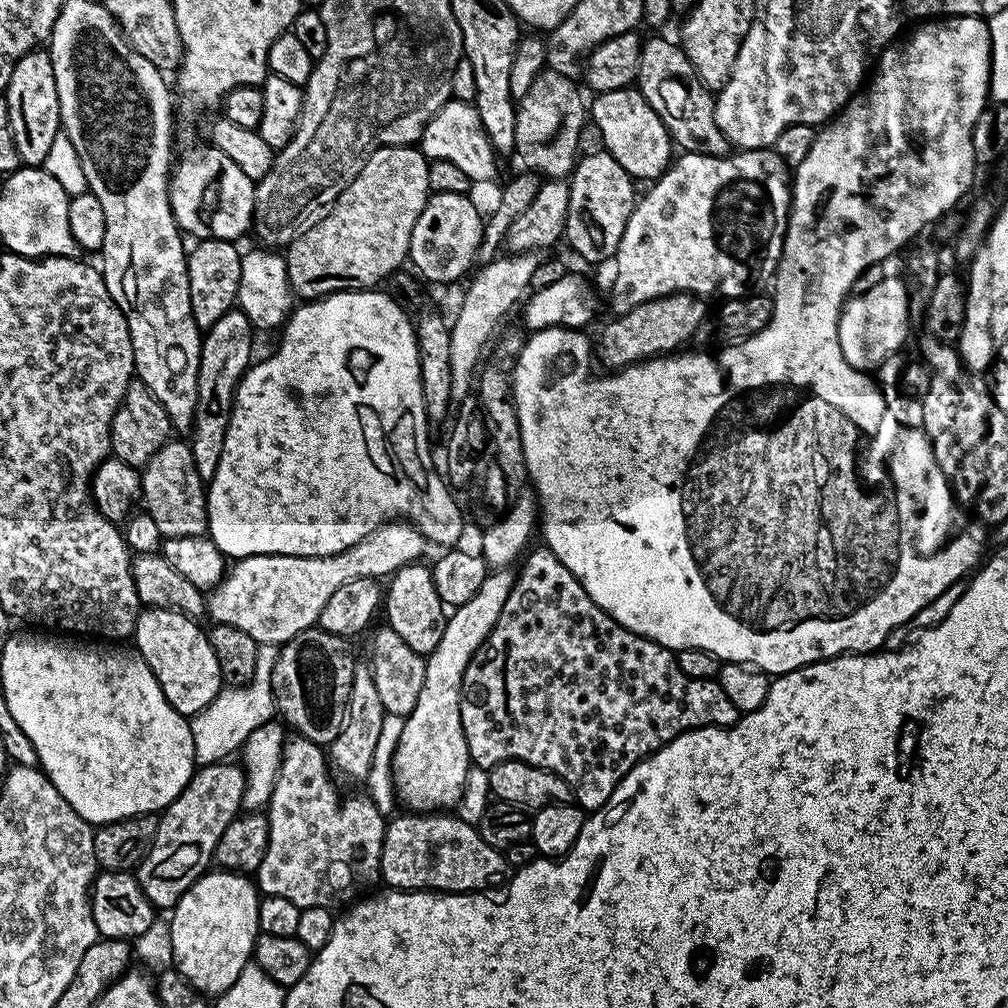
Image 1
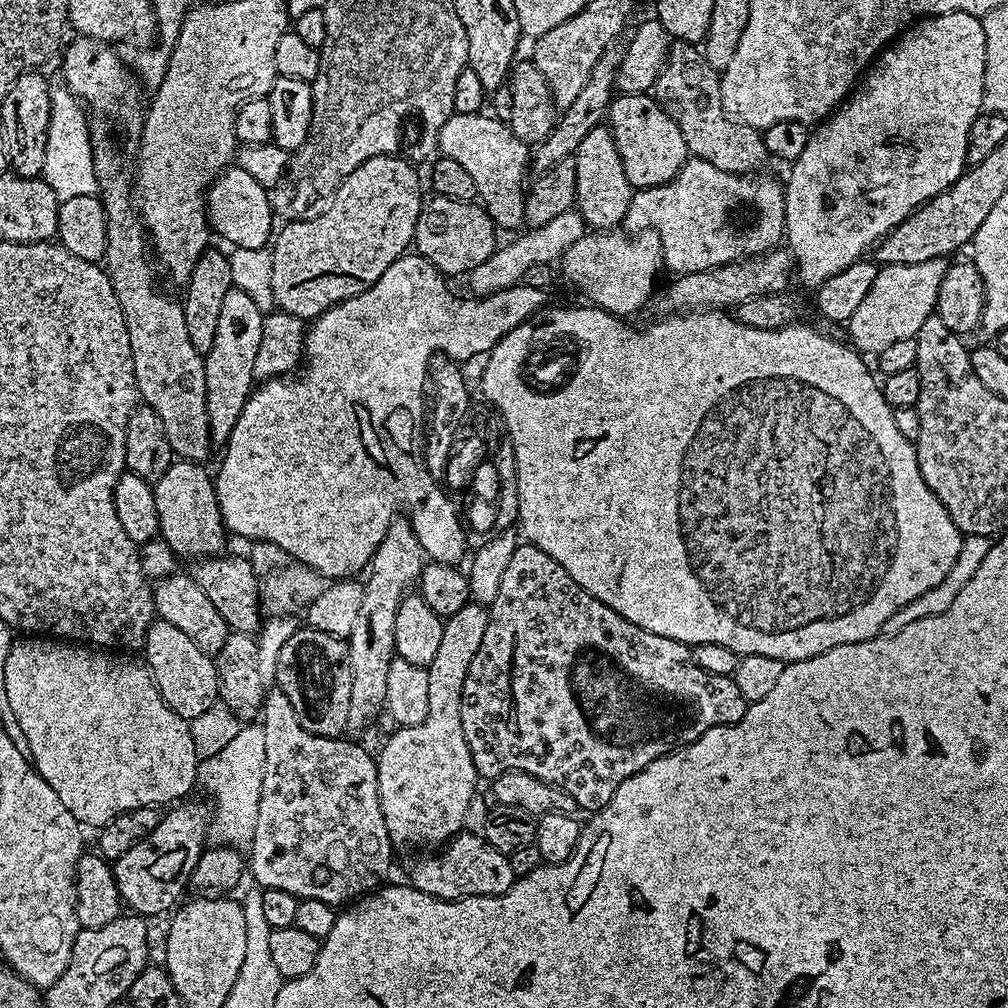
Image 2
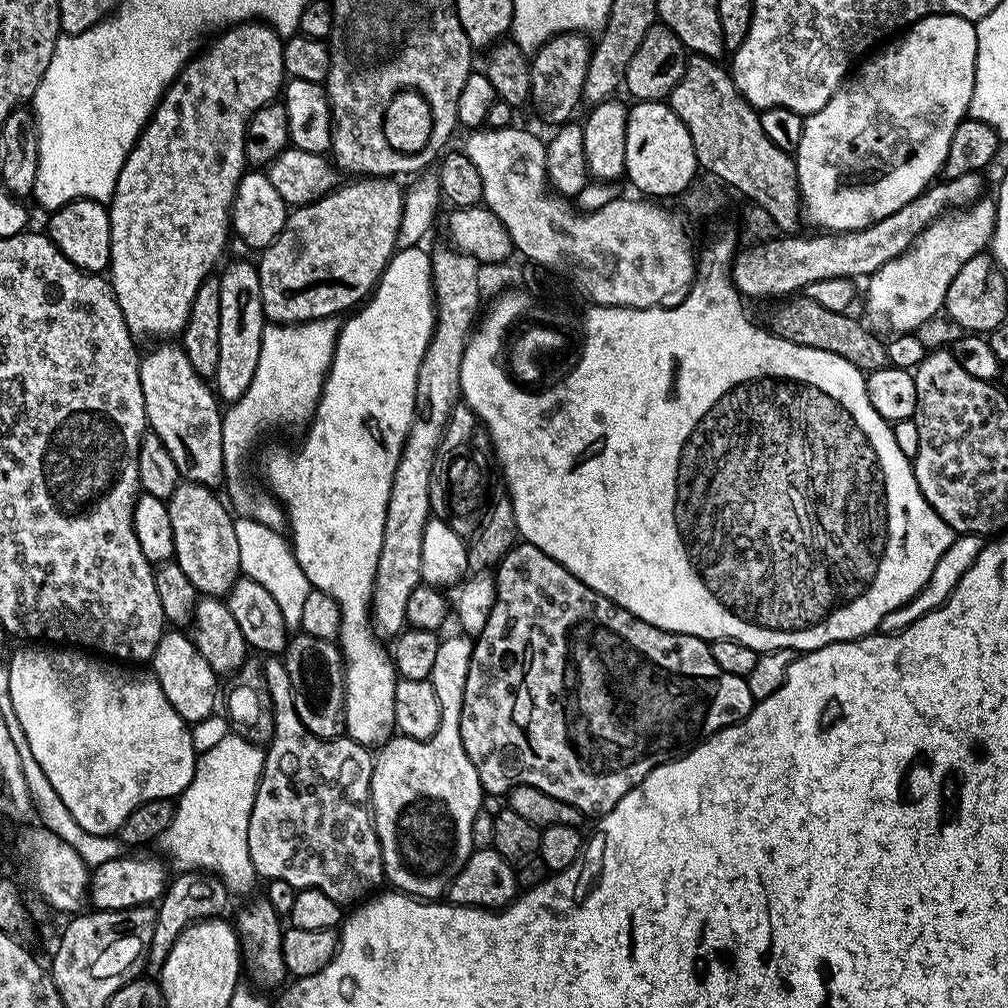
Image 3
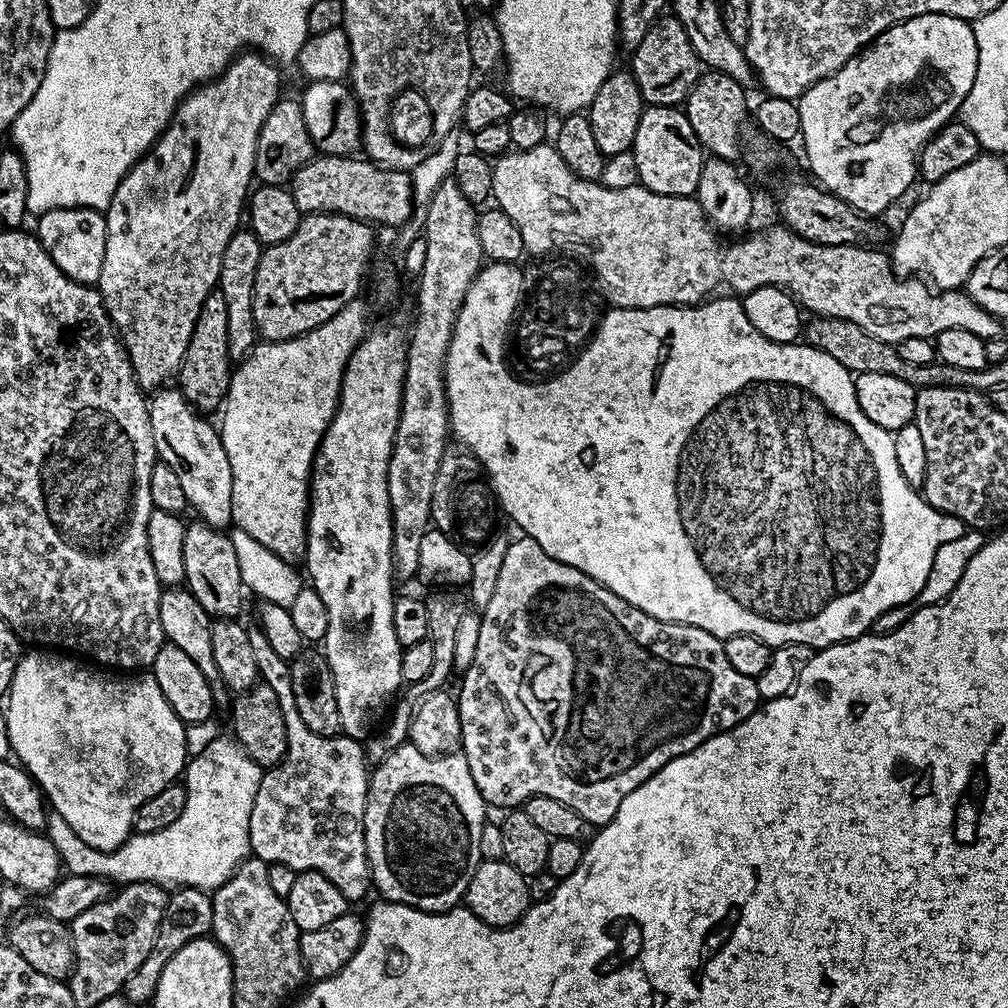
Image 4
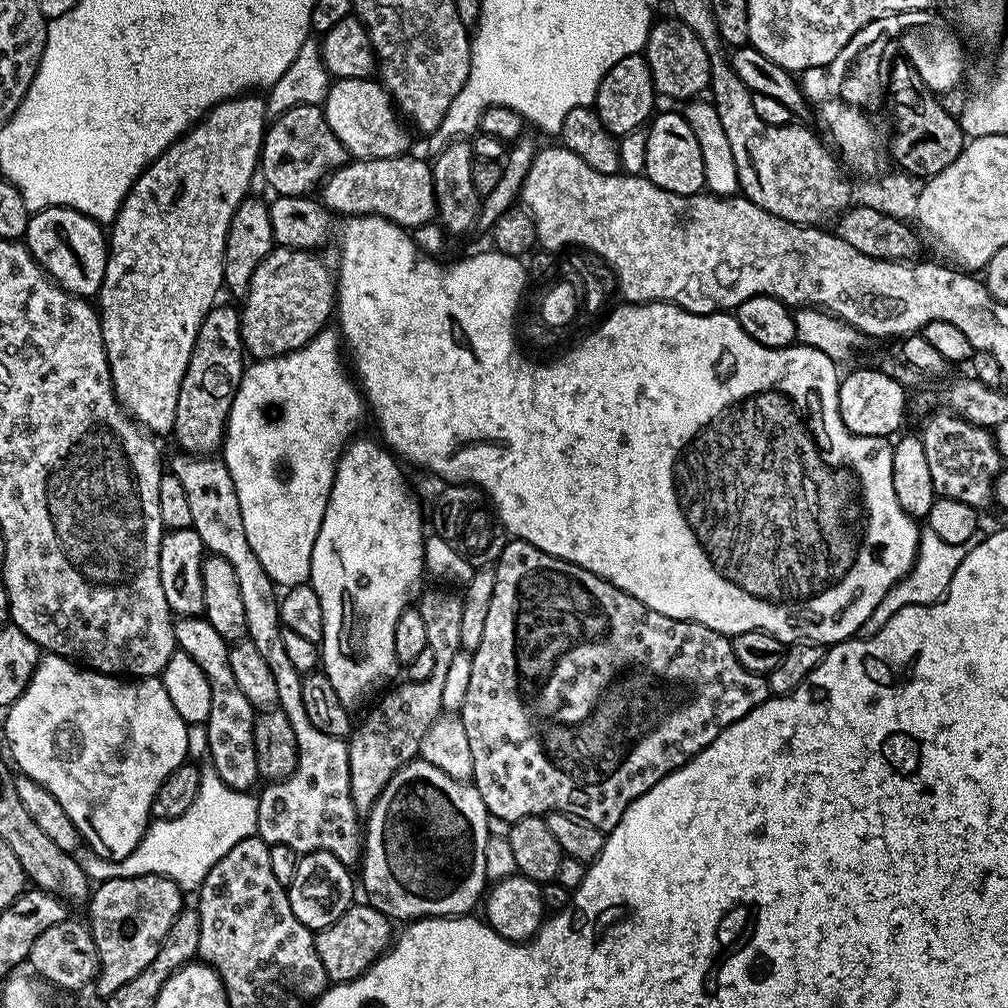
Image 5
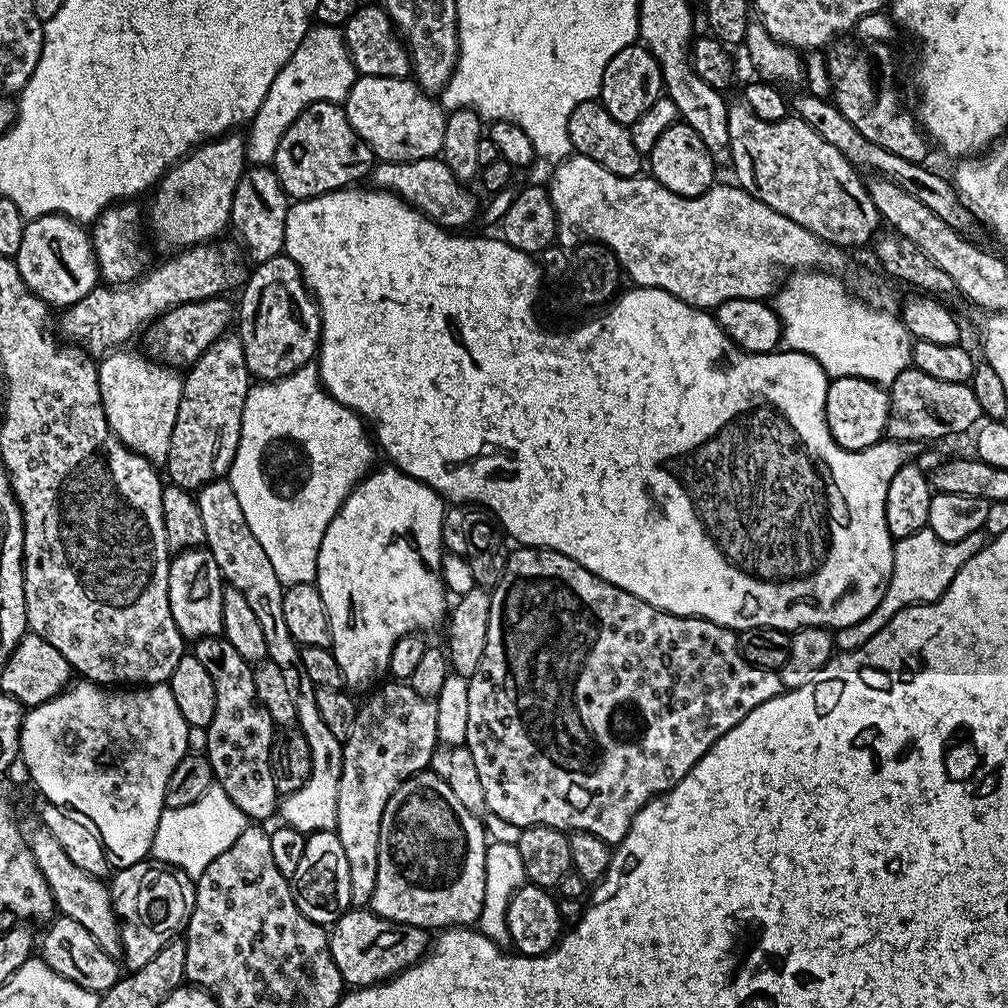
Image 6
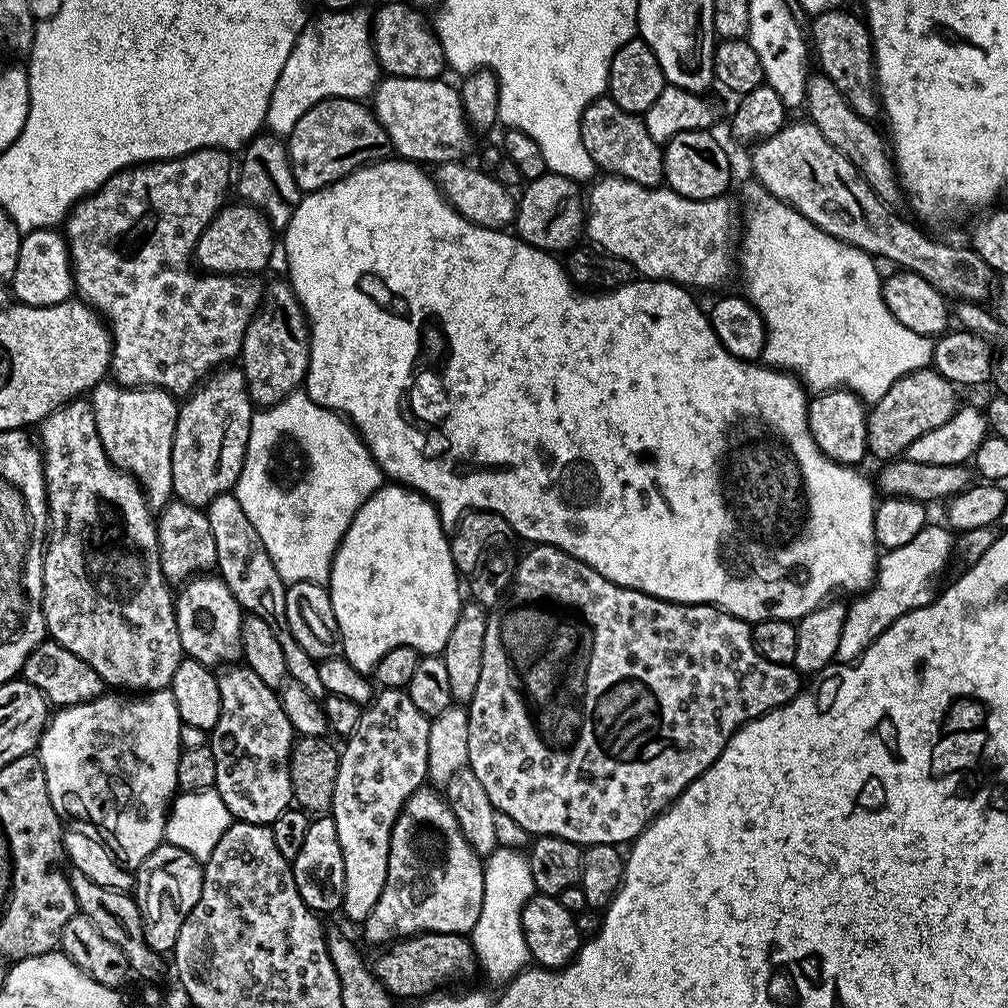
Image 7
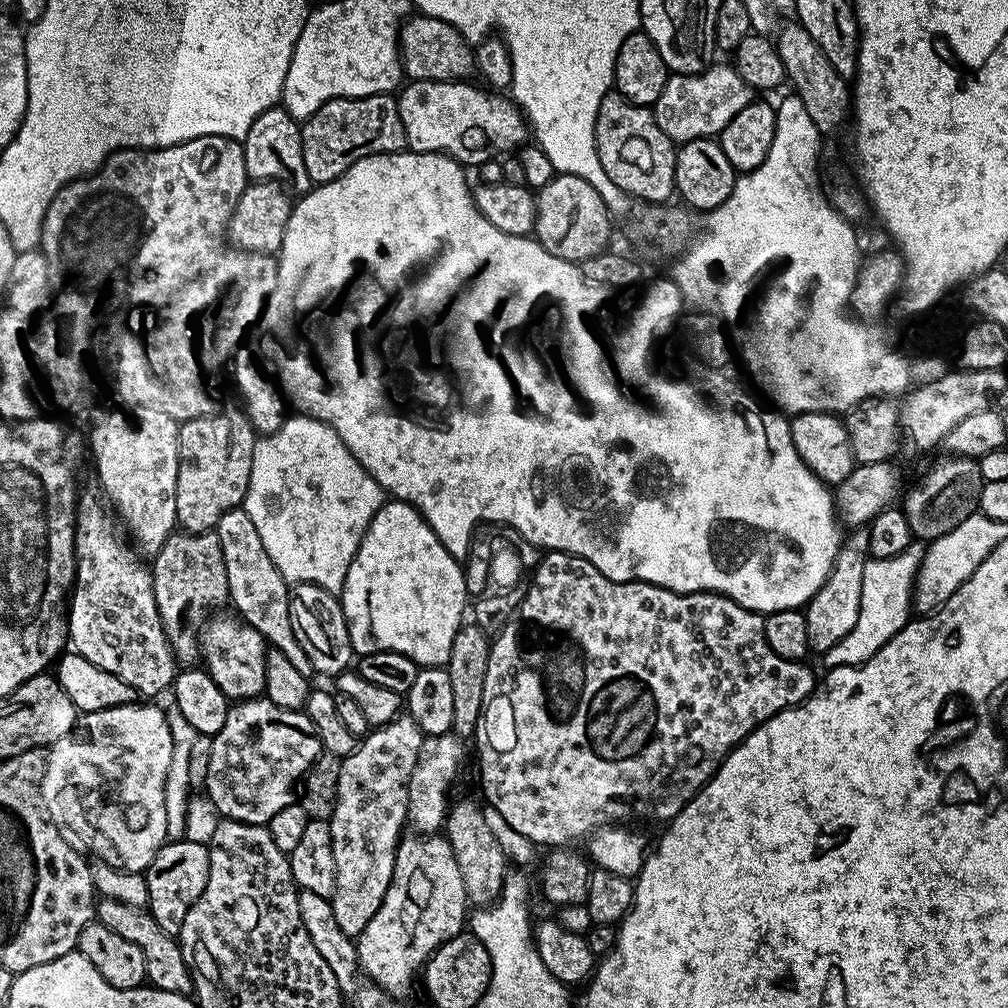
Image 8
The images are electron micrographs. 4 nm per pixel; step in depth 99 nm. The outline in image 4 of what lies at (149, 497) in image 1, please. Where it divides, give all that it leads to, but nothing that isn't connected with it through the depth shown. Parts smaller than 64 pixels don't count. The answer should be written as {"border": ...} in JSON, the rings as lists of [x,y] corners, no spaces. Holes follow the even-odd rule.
{"border":[[[203,522],[189,523],[186,527],[186,543],[182,546],[182,556],[186,562],[186,574],[184,584],[188,591],[202,602],[202,610],[206,610],[209,616],[222,620],[231,620],[239,617],[244,608],[244,594],[246,587],[242,580],[242,573],[238,568],[238,557],[234,550],[234,542],[231,535],[218,528],[212,528]]]}

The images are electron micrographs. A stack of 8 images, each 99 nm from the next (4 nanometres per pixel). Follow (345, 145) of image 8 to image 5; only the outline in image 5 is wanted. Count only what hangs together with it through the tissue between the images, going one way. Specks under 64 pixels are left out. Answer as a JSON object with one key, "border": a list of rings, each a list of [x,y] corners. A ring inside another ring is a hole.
{"border":[[[299,104],[275,117],[267,125],[260,147],[259,175],[273,188],[276,196],[303,196],[311,188],[349,163],[350,157],[324,117],[318,104]]]}

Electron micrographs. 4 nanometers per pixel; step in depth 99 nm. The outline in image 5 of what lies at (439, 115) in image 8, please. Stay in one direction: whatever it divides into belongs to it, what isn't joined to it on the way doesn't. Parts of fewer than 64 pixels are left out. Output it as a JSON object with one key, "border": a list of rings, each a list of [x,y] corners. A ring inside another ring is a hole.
{"border":[[[372,78],[366,80],[337,79],[329,87],[322,107],[330,130],[334,132],[338,142],[342,142],[349,157],[357,160],[377,160],[391,156],[403,156],[409,151],[408,132],[400,125],[401,117],[383,83]]]}

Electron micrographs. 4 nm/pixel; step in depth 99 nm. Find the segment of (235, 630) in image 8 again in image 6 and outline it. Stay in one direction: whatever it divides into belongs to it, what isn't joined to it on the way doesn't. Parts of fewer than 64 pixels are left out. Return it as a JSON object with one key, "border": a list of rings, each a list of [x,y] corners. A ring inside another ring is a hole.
{"border":[[[207,547],[188,548],[171,557],[168,566],[170,614],[174,614],[174,626],[178,626],[185,641],[195,642],[202,636],[223,633],[222,594],[225,587],[224,575],[218,570],[218,562],[214,562],[214,554],[210,554]]]}

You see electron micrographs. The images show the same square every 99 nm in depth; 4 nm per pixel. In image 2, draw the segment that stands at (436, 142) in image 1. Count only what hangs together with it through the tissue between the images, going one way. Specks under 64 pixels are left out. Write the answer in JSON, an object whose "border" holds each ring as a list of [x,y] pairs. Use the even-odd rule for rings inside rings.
{"border":[[[454,114],[446,126],[442,126],[438,148],[443,155],[459,162],[470,174],[470,178],[474,178],[479,203],[487,208],[493,224],[501,229],[519,229],[525,223],[524,172],[526,176],[530,168],[530,148],[512,133],[505,121],[491,114]]]}

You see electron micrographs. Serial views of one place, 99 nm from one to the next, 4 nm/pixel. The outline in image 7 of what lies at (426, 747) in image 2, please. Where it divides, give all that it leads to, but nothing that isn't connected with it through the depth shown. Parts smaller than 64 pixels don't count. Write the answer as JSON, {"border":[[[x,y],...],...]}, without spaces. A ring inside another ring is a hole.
{"border":[[[425,786],[418,789],[402,806],[398,818],[394,822],[394,830],[390,834],[390,866],[386,870],[386,886],[382,886],[382,898],[378,898],[378,906],[362,922],[364,936],[372,944],[387,945],[389,942],[395,942],[405,936],[415,936],[418,932],[459,932],[461,934],[471,933],[472,927],[478,922],[478,914],[482,914],[482,894],[484,893],[484,864],[481,857],[466,842],[462,830],[458,826],[458,818],[454,818],[454,810],[448,805],[447,799],[436,792],[437,789],[432,786]]]}

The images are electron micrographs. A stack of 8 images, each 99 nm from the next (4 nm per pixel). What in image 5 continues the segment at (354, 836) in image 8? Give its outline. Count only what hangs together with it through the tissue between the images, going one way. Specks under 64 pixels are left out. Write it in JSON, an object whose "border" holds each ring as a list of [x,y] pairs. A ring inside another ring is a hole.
{"border":[[[444,586],[432,587],[436,588],[419,593],[421,596],[418,607],[426,622],[426,638],[436,652],[434,674],[430,674],[428,680],[408,680],[404,684],[397,683],[389,687],[363,713],[364,721],[361,724],[359,721],[350,733],[350,794],[354,798],[357,813],[360,814],[366,814],[372,809],[372,803],[378,798],[378,794],[382,794],[386,782],[394,778],[403,764],[419,757],[420,743],[422,738],[426,738],[426,730],[430,730],[430,726],[442,712],[442,686],[446,682],[446,673],[450,671],[450,662],[454,662],[454,654],[461,651],[464,597],[459,591],[449,590]]]}

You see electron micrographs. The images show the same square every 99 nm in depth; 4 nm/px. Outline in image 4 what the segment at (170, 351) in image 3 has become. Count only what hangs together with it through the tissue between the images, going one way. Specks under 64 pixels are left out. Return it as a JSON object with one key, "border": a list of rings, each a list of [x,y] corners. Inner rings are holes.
{"border":[[[164,386],[155,393],[156,396],[147,401],[150,430],[156,443],[156,454],[159,463],[170,466],[182,485],[188,499],[188,508],[196,511],[201,521],[212,528],[227,529],[232,524],[232,495],[234,494],[234,478],[230,474],[230,458],[226,458],[226,450],[220,441],[217,425],[212,424],[207,415],[193,408],[192,403],[180,393],[179,387]]]}

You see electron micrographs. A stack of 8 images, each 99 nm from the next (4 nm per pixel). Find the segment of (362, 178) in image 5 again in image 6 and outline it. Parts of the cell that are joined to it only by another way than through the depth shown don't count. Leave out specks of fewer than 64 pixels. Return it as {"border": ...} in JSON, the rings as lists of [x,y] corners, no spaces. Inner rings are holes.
{"border":[[[443,159],[415,160],[401,164],[377,163],[370,173],[370,180],[375,187],[395,192],[407,204],[429,216],[435,224],[449,230],[464,230],[472,219],[477,219],[478,204],[472,197],[472,192],[444,164]]]}

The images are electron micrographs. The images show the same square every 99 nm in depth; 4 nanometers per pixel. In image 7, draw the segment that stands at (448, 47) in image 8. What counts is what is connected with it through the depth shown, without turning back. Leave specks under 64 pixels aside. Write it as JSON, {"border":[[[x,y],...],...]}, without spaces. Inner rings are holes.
{"border":[[[411,3],[408,4],[384,4],[377,10],[376,16],[374,12],[371,17],[372,49],[380,64],[381,73],[423,80],[443,77],[446,65],[440,39],[429,25],[428,28],[424,25],[424,20],[420,17],[423,15]]]}

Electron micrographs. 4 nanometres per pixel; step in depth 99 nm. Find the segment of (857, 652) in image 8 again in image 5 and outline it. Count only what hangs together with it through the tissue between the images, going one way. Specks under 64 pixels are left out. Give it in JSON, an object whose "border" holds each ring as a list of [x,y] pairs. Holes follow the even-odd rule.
{"border":[[[931,526],[921,527],[920,540],[916,544],[916,560],[912,563],[912,569],[897,584],[893,584],[892,589],[882,598],[882,602],[878,602],[874,614],[870,614],[866,622],[862,622],[858,633],[859,639],[869,640],[871,636],[878,634],[878,630],[882,630],[882,626],[886,626],[886,622],[890,622],[890,618],[894,618],[894,614],[898,614],[898,610],[906,606],[934,604],[937,600],[943,600],[954,573],[958,571],[958,566],[962,566],[966,554],[970,554],[974,546],[982,546],[984,537],[985,533],[977,530],[970,534],[966,542],[946,542],[946,538],[942,538]]]}

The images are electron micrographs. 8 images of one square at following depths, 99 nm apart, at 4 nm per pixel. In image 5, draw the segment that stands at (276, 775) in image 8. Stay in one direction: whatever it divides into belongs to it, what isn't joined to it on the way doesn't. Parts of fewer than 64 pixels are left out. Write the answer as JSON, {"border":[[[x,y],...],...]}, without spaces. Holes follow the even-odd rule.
{"border":[[[203,615],[179,617],[174,623],[174,634],[176,635],[177,649],[190,654],[190,658],[194,658],[194,662],[198,662],[202,674],[206,674],[206,682],[210,682],[210,714],[206,721],[206,727],[211,768],[218,774],[218,778],[222,778],[222,782],[226,782],[226,786],[230,786],[234,790],[246,792],[255,789],[255,784],[258,784],[260,780],[258,758],[254,750],[254,726],[258,712],[242,694],[242,690],[238,690],[238,681],[234,678],[234,670],[230,670],[229,641],[224,640],[222,634],[218,634],[218,630],[214,630],[214,626],[210,626],[210,622]]]}

